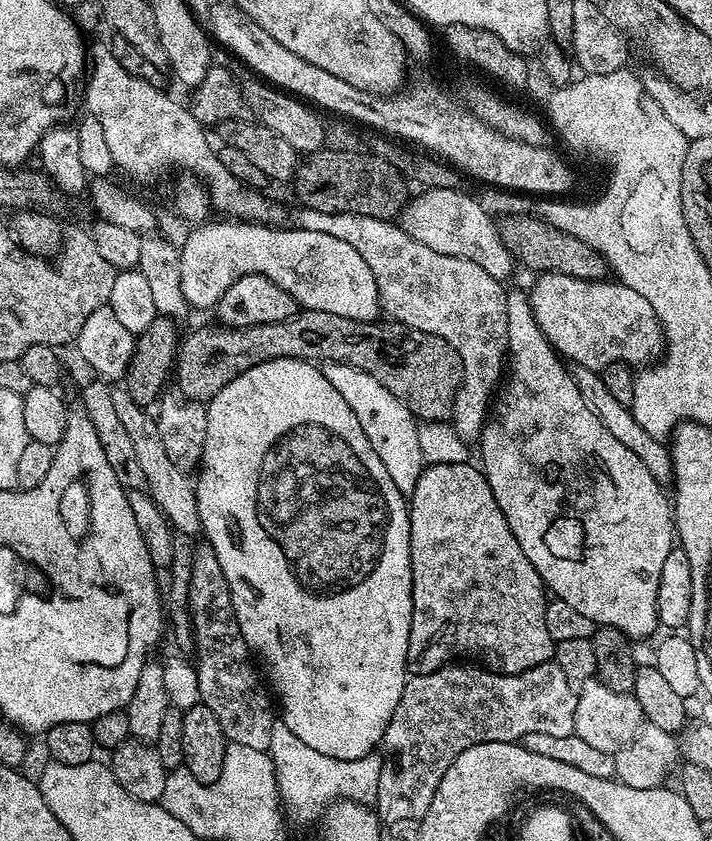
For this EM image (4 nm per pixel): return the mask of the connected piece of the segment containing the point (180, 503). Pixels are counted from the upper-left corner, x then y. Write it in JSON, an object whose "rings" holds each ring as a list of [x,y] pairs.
{"rings":[[[113,387],[112,397],[114,398],[114,411],[122,421],[122,427],[130,434],[130,442],[134,442],[134,451],[138,462],[142,465],[142,474],[146,474],[146,489],[152,501],[162,510],[162,514],[168,519],[168,523],[181,537],[200,536],[200,515],[196,505],[196,489],[189,473],[178,470],[170,457],[166,455],[166,449],[162,438],[158,434],[158,426],[151,415],[147,416],[145,409],[123,387]]]}

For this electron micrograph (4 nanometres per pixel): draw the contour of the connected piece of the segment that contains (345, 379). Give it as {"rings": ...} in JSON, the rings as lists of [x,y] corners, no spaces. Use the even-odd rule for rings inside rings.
{"rings":[[[323,362],[319,369],[326,382],[330,382],[330,386],[334,386],[342,398],[346,398],[346,406],[354,410],[362,426],[362,434],[366,434],[370,446],[374,446],[374,454],[378,454],[382,466],[386,466],[386,474],[390,474],[394,486],[398,486],[402,493],[411,494],[426,467],[422,450],[418,447],[416,417],[401,400],[390,394],[390,390],[386,390],[386,386],[382,386],[382,382],[378,382],[378,378],[366,374],[366,370],[358,370],[342,362]]]}

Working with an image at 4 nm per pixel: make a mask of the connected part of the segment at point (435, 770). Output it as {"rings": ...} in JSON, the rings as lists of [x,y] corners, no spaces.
{"rings":[[[453,662],[433,672],[409,675],[404,680],[402,698],[398,698],[394,714],[390,714],[382,741],[384,765],[382,775],[378,778],[378,794],[374,805],[376,815],[384,822],[423,820],[430,810],[430,802],[434,802],[434,790],[438,790],[442,774],[446,774],[454,758],[458,758],[458,754],[470,746],[486,742],[520,742],[526,734],[555,734],[558,738],[573,735],[576,694],[577,689],[566,678],[566,674],[562,674],[562,666],[554,662],[509,676],[483,666],[469,666],[464,662]]]}

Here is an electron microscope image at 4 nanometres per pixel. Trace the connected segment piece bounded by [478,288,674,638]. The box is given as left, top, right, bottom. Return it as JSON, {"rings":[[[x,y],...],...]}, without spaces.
{"rings":[[[511,289],[506,295],[506,338],[506,379],[478,441],[484,459],[482,471],[490,490],[494,490],[494,498],[502,514],[506,514],[518,546],[522,546],[522,554],[530,558],[530,566],[538,570],[555,599],[568,600],[574,610],[586,614],[598,626],[617,628],[629,638],[648,636],[658,628],[658,576],[662,574],[666,554],[674,546],[674,513],[669,493],[646,470],[638,454],[626,450],[598,422],[598,414],[582,402],[571,371],[549,344],[546,334],[542,334],[525,289]]]}

